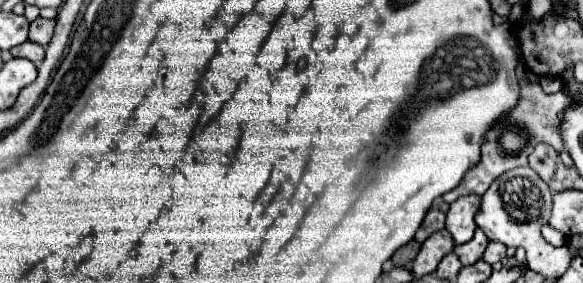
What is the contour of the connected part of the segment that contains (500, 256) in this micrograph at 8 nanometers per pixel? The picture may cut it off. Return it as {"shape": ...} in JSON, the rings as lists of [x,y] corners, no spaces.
{"shape":[[[491,241],[485,249],[485,255],[483,255],[483,261],[487,261],[489,265],[497,263],[497,261],[503,261],[505,259],[505,245],[503,243],[497,243],[497,241]]]}

